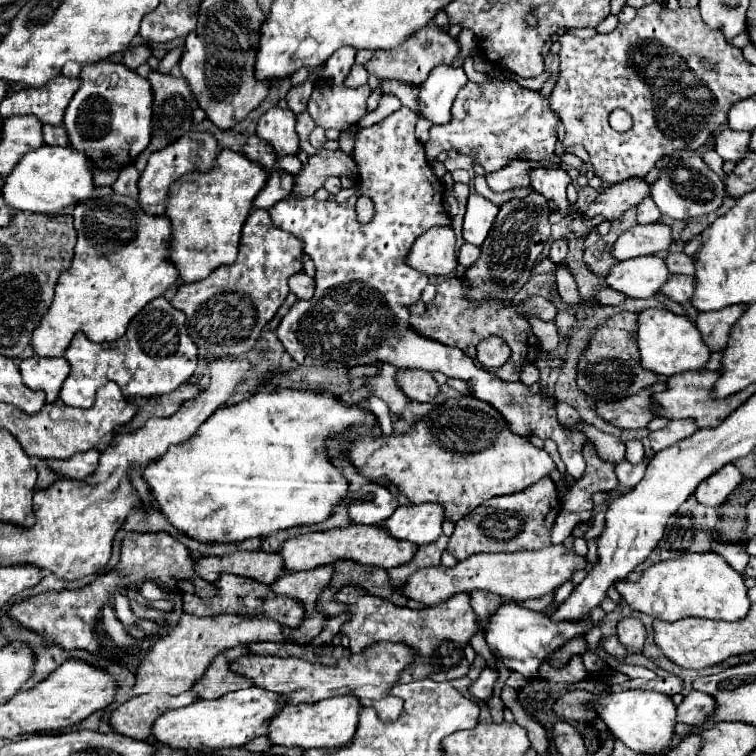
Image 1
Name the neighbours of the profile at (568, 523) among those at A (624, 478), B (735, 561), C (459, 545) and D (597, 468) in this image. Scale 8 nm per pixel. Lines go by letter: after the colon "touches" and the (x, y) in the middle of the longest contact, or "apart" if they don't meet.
A: apart
B: apart
C: touches (552, 527)
D: touches (575, 511)

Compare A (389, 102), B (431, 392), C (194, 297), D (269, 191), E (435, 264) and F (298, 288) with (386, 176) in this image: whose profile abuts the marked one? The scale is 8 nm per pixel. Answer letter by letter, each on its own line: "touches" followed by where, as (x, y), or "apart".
A: touches (381, 119)
B: touches (416, 368)
C: touches (286, 231)
D: touches (279, 200)
E: touches (414, 243)
F: touches (313, 292)

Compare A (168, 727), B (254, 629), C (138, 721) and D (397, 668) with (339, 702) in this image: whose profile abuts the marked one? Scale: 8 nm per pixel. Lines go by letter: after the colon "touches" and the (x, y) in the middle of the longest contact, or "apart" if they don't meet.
A: touches (273, 717)
B: apart
C: apart
D: touches (330, 697)

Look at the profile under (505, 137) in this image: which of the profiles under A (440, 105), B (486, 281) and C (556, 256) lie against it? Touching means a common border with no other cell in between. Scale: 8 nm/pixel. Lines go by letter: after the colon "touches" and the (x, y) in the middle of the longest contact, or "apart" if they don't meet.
A: touches (451, 106)
B: apart
C: apart

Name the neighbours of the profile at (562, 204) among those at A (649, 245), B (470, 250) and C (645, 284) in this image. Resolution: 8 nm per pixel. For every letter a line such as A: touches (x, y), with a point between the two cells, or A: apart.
A: apart
B: apart
C: apart

